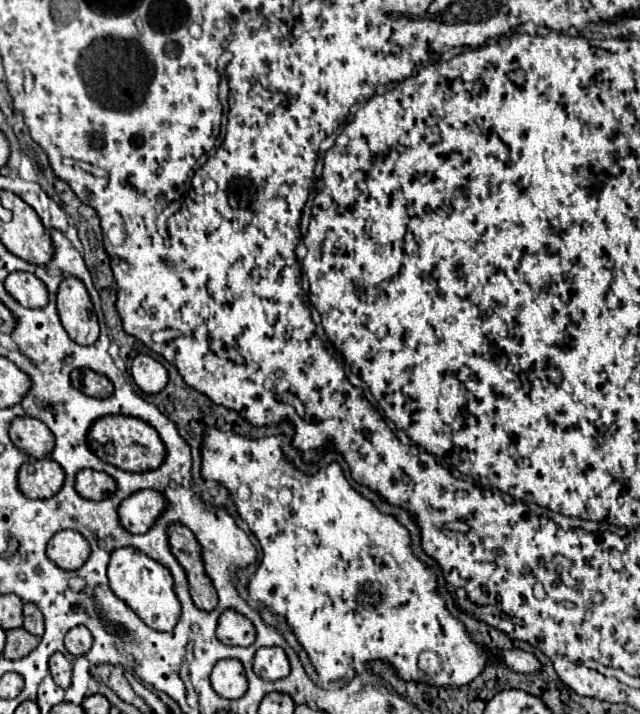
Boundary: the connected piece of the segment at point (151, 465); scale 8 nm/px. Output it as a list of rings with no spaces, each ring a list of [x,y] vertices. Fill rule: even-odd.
[[[106,415],[102,419],[98,419],[92,427],[90,427],[90,433],[88,433],[88,443],[92,445],[94,453],[118,467],[118,469],[124,469],[124,471],[150,471],[150,469],[158,469],[166,457],[166,447],[158,435],[158,431],[148,425],[146,421],[138,419],[138,417],[126,417],[126,415]],[[106,443],[112,443],[114,445],[114,453],[108,455],[104,451],[104,445]]]

